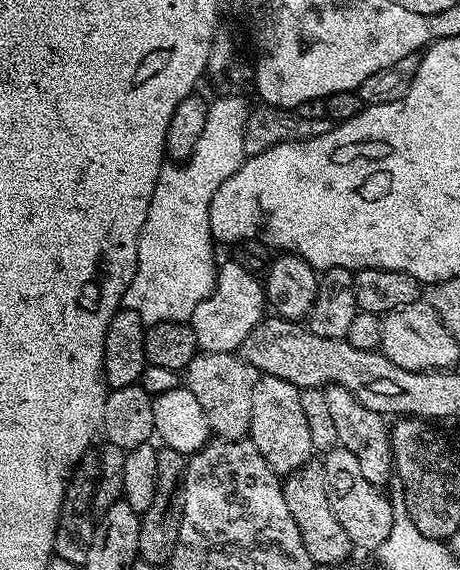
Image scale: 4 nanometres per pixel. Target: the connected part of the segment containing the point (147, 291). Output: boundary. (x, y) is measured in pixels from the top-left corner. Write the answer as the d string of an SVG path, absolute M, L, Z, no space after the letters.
M224 95L221 99L211 100L206 113L206 129L202 129L202 138L194 145L194 153L179 165L165 165L160 168L154 197L142 225L138 240L136 272L124 294L123 306L138 313L146 325L153 323L183 323L191 320L194 309L208 296L216 284L218 258L212 252L214 240L210 229L210 201L218 193L218 185L226 181L244 164L244 130L250 103L240 95Z

